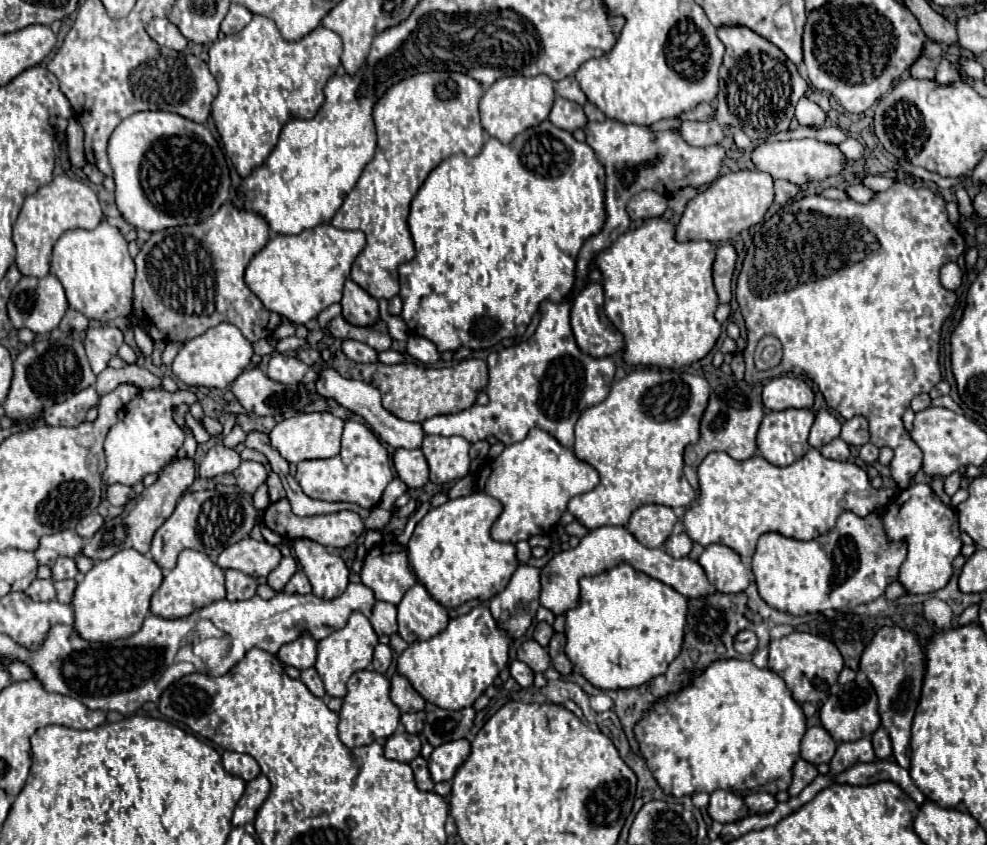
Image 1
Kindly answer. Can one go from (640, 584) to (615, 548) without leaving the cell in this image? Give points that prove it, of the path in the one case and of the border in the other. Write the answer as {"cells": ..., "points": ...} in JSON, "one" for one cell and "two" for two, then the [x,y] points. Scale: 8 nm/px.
{"cells":"two","points":[[586,576],[600,575],[621,563],[629,563],[637,571],[642,571],[649,575],[649,577],[662,581],[665,585],[673,587],[679,593]]}

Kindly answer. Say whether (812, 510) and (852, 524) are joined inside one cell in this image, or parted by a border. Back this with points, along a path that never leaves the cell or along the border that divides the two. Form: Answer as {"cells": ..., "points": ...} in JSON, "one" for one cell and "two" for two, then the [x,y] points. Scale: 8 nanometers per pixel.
{"cells":"two","points":[[811,539],[827,534],[827,531],[833,529],[839,515],[843,511],[853,511],[859,517],[866,517],[875,508]]}

